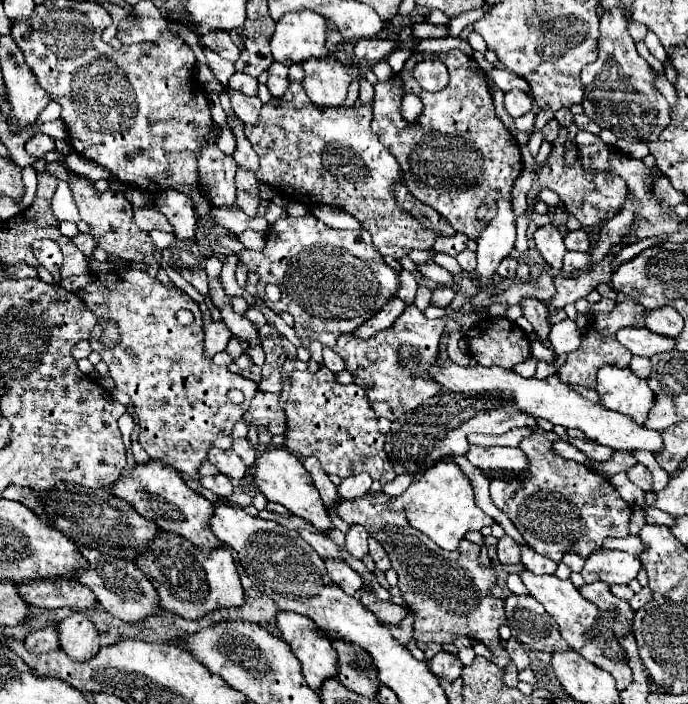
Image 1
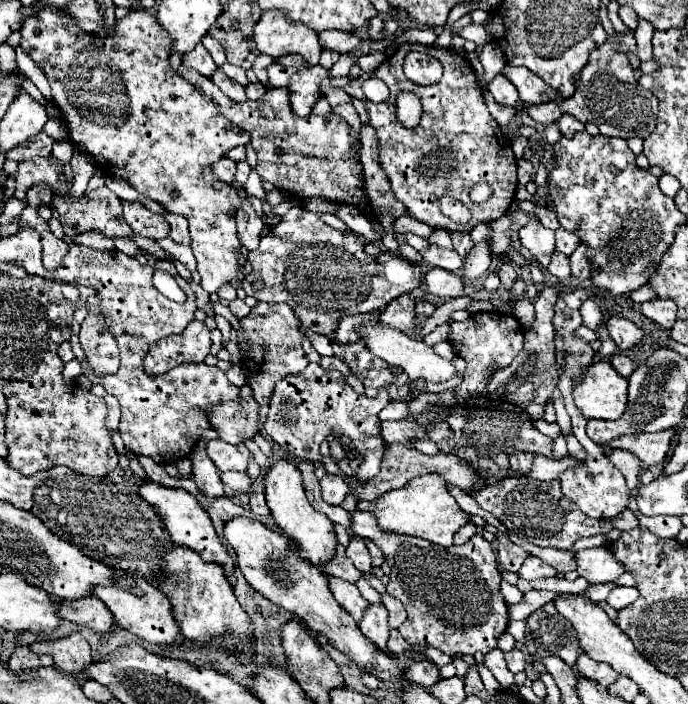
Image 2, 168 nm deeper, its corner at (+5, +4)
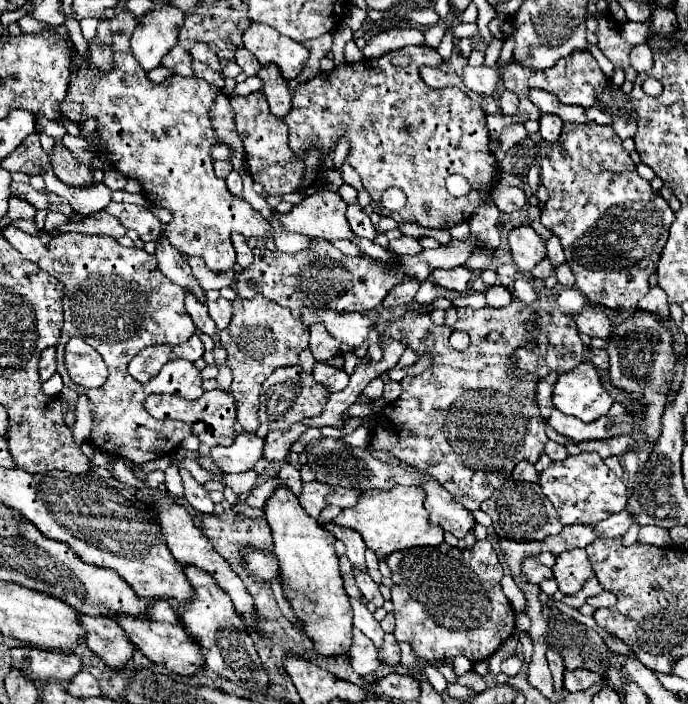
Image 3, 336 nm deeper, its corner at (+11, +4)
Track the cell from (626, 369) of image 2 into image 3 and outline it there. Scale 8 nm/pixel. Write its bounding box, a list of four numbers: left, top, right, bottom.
[588,349,608,369]

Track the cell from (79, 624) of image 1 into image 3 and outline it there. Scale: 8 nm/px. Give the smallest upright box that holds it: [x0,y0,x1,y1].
[12,647,82,681]

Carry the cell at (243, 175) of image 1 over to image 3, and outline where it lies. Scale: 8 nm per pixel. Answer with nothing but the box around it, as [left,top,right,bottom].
[232,233,254,269]

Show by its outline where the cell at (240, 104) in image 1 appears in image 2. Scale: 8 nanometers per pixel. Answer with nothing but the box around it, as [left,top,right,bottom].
[210,69,246,101]

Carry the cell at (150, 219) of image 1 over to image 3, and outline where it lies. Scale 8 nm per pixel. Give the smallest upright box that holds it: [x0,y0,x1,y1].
[106,203,162,241]

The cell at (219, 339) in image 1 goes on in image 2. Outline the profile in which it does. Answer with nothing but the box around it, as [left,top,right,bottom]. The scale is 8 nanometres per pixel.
[144,321,210,375]

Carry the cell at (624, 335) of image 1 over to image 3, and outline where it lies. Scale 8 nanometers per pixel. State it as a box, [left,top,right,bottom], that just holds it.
[574,309,614,341]

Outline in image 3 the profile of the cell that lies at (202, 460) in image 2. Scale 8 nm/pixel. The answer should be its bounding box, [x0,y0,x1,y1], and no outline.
[180,469,214,513]

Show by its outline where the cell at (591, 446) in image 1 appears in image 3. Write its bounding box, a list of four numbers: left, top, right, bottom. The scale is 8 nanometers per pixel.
[544,441,568,461]

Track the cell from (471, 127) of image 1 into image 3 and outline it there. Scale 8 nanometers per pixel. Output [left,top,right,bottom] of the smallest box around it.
[284,47,500,229]

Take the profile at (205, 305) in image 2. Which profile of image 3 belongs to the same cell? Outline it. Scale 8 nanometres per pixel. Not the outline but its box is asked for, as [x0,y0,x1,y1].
[186,295,216,337]

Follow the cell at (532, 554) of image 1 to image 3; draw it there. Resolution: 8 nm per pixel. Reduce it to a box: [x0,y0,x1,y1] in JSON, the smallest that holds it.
[522,559,552,585]

